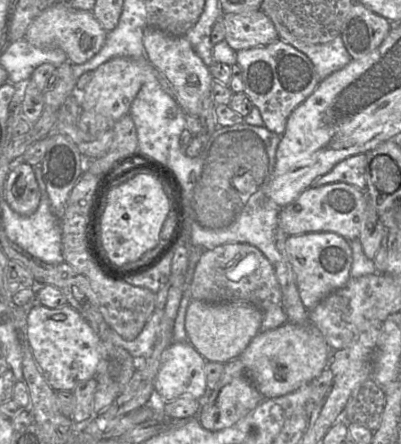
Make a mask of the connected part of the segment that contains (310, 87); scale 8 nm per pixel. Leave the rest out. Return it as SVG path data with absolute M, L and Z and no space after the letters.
M282 40L264 47L239 50L236 53L237 64L243 70L244 94L259 109L264 126L282 135L289 115L322 81L313 63L308 56Z

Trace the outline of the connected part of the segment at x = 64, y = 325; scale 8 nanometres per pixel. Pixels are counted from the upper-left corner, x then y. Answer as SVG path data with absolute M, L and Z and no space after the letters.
M69 305L60 308L34 306L27 318L27 341L38 369L54 391L72 392L80 382L95 377L99 362L98 337Z

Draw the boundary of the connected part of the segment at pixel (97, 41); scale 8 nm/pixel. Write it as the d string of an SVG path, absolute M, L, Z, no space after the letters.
M69 2L49 6L29 25L25 39L38 48L59 48L73 65L88 62L103 47L107 31L101 26L92 11L73 8Z

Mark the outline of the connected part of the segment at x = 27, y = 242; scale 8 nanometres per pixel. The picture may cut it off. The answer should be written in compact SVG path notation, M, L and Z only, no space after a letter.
M41 194L37 210L28 216L16 213L5 200L2 200L1 227L9 240L32 256L48 264L60 264L64 262L61 222L52 213L47 194Z

